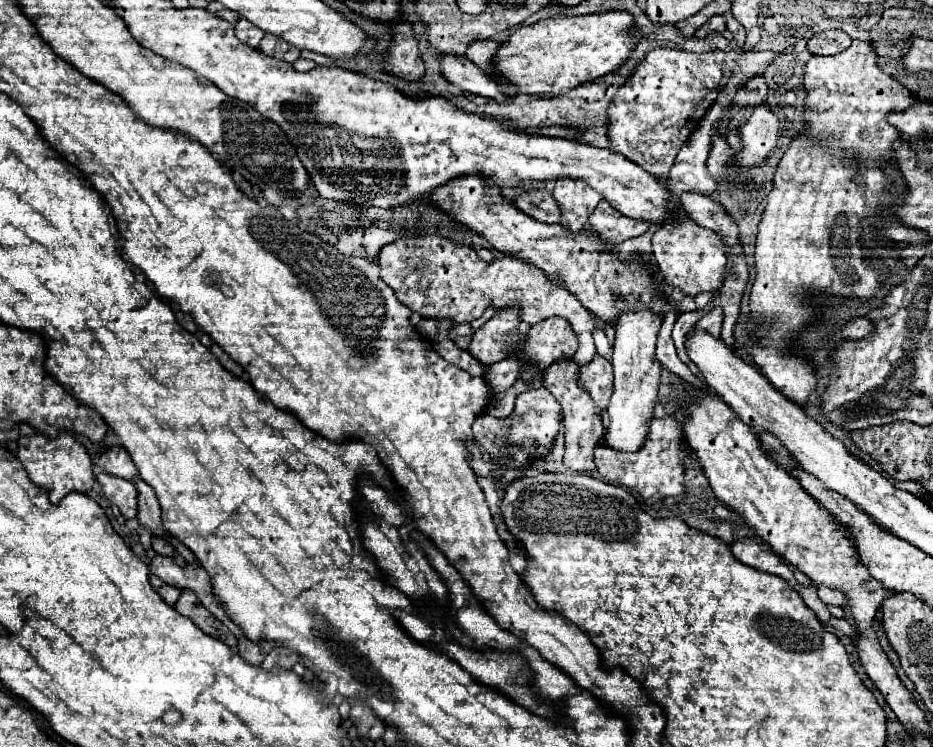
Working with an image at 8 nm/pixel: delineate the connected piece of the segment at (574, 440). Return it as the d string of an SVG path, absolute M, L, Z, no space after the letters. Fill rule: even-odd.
M562 359L556 362L544 373L544 387L554 395L554 399L560 403L562 407L562 425L566 429L566 453L564 453L564 465L574 469L574 471L582 471L582 473L594 473L594 459L592 453L596 449L596 445L602 441L606 425L602 421L602 411L598 411L594 407L594 401L590 399L590 395L578 385L579 366L573 359Z

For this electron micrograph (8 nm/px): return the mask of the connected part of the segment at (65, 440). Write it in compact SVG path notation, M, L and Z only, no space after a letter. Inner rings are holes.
M34 433L34 435L24 435L18 439L18 459L20 463L26 467L30 479L40 485L42 489L48 491L50 495L50 503L58 503L64 495L78 491L78 493L88 493L94 485L94 465L92 459L86 451L86 447L68 433L60 433L56 439L42 435L42 433Z

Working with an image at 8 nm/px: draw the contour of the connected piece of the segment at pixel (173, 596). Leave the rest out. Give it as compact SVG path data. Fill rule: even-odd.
M150 577L150 583L152 583L152 587L154 587L154 591L168 603L168 605L172 605L174 607L174 603L178 601L178 597L180 597L180 589L176 589L176 587L170 587L170 585L166 585L166 583L162 583L158 577Z

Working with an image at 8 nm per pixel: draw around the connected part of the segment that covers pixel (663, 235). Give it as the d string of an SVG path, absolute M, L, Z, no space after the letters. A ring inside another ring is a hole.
M682 219L678 227L660 227L654 233L654 257L664 283L670 287L680 287L688 296L716 291L724 285L726 255L720 251L720 235L696 225L692 219Z

